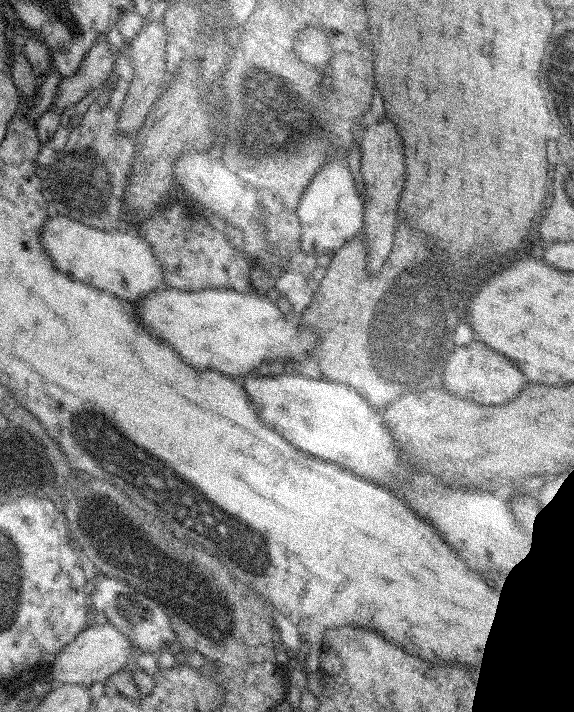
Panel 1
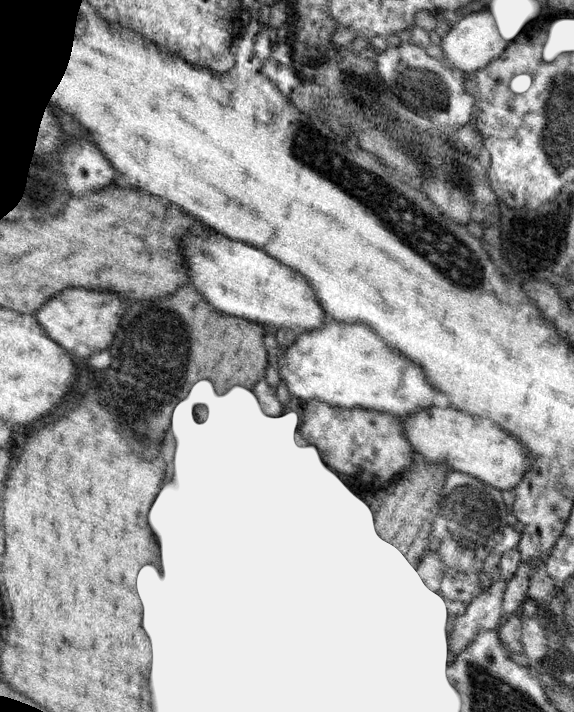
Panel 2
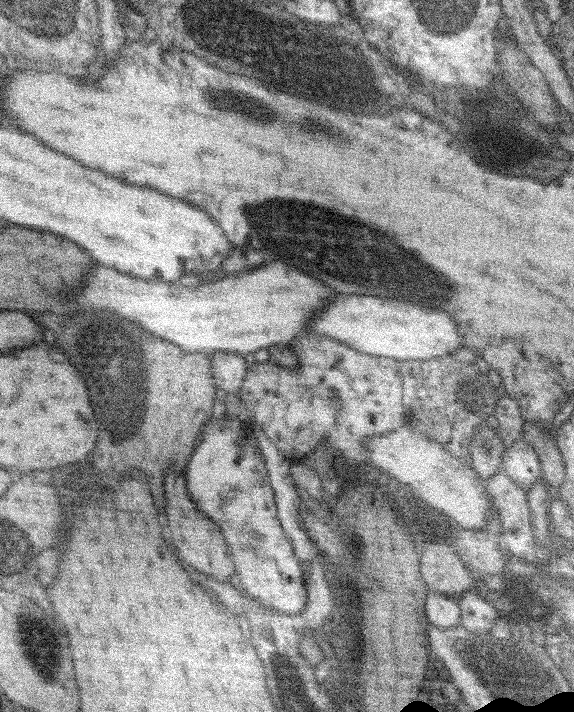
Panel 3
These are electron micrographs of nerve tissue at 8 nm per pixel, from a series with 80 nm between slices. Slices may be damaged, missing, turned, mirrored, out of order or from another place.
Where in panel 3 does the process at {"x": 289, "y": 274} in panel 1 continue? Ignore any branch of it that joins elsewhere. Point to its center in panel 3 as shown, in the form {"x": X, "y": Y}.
{"x": 229, "y": 369}

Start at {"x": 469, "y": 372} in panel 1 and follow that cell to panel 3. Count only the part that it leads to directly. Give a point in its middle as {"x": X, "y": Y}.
{"x": 7, "y": 330}

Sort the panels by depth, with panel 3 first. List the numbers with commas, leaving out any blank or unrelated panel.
3, 1, 2

